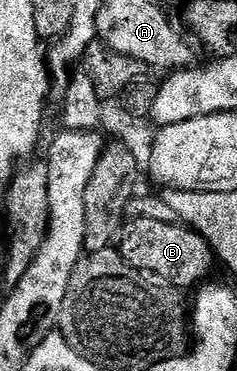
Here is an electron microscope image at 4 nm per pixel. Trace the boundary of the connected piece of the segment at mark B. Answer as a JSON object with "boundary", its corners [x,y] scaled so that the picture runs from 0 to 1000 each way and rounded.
{"boundary":[[[549,593],[515,625],[511,685],[544,717],[759,779],[835,776],[895,749],[890,728],[916,720],[907,679],[890,674],[865,639],[768,598]]]}

